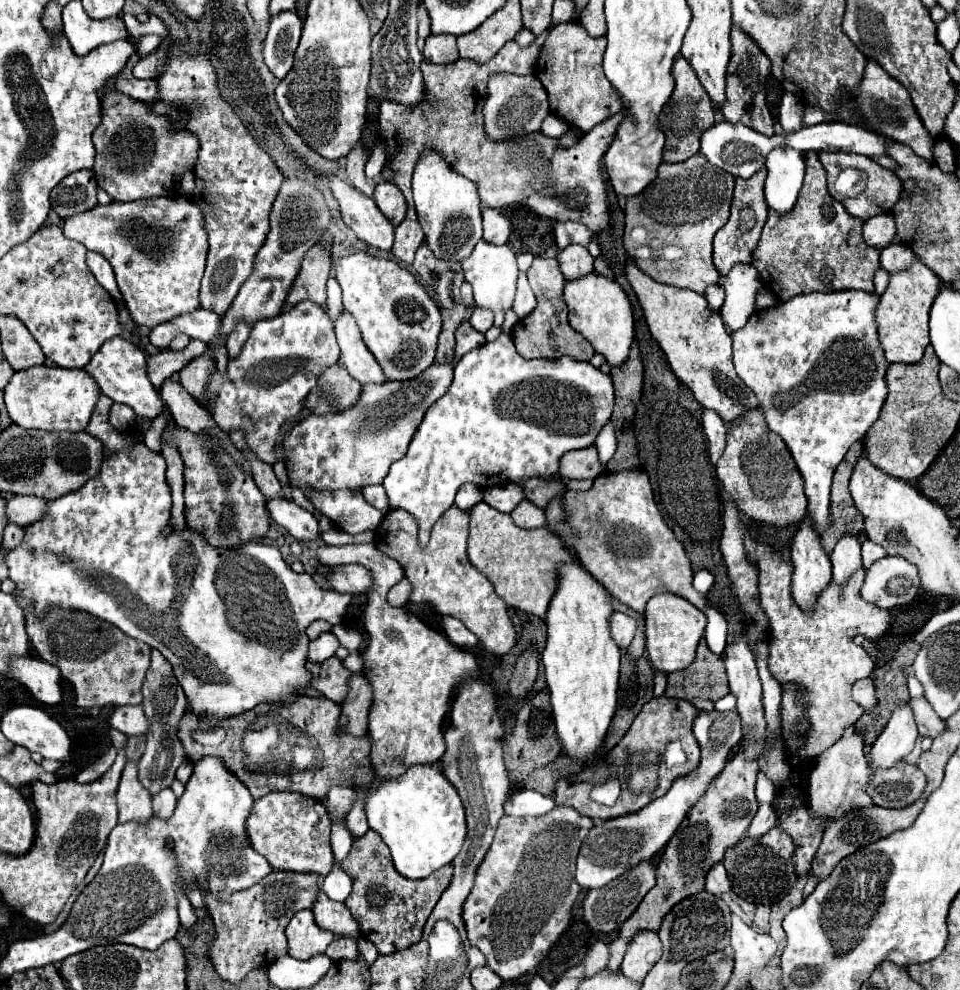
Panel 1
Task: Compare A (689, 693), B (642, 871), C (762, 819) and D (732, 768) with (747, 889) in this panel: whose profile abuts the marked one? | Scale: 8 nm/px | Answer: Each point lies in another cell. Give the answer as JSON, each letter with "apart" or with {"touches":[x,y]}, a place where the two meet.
{"A":"apart","B":"apart","C":{"touches":[761,836]},"D":{"touches":[731,847]}}

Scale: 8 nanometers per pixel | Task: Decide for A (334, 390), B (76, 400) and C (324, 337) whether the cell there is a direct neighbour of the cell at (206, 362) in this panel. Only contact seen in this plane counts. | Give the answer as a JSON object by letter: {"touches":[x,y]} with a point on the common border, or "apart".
{"A":"apart","B":"apart","C":{"touches":[205,384]}}

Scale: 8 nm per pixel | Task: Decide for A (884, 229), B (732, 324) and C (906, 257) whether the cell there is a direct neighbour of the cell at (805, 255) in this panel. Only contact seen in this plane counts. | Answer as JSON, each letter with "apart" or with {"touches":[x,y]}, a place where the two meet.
{"A":{"touches":[864,240]},"B":{"touches":[757,273]},"C":{"touches":[879,259]}}

